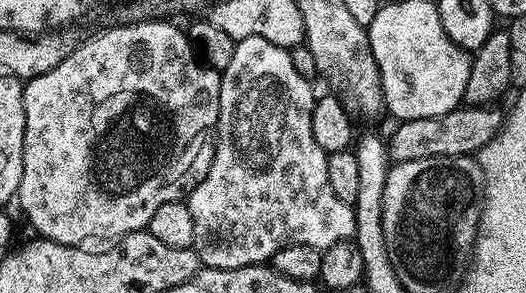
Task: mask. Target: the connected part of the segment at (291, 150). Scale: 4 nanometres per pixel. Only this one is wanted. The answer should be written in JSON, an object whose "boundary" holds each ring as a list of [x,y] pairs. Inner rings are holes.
{"boundary":[[[245,38],[238,41],[233,50],[233,58],[229,66],[226,66],[219,78],[219,127],[215,137],[215,157],[205,174],[201,183],[196,184],[190,196],[186,197],[186,204],[193,214],[193,234],[195,243],[193,245],[199,254],[199,263],[203,268],[244,268],[254,264],[266,265],[277,250],[286,244],[304,244],[313,246],[320,250],[326,250],[350,241],[355,235],[355,209],[352,205],[341,202],[337,194],[329,186],[329,166],[327,165],[328,153],[317,146],[313,139],[313,106],[317,99],[317,92],[314,92],[312,81],[307,80],[293,67],[293,58],[288,49],[281,46],[273,46],[273,42],[265,42],[265,38]]]}

